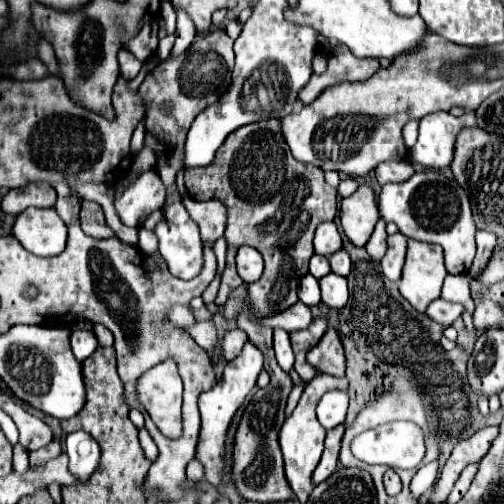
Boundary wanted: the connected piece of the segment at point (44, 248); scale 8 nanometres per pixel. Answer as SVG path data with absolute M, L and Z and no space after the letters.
M28 207L16 217L12 235L34 255L60 255L66 247L66 225L56 209Z

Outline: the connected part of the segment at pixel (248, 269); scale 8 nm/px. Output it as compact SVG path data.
M240 247L236 253L236 267L238 267L238 275L246 281L246 283L254 283L264 269L264 261L260 257L260 253L254 247Z

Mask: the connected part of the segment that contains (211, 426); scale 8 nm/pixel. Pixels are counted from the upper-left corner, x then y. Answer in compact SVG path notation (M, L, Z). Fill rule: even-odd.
M248 341L242 355L226 365L226 369L222 373L222 379L212 387L212 391L206 391L206 393L200 395L198 405L200 405L202 427L200 427L200 437L198 437L198 445L196 445L196 459L204 465L204 479L208 483L216 485L216 487L222 483L222 475L224 475L226 433L228 433L230 421L232 421L234 413L238 411L238 407L248 397L248 393L254 389L256 379L258 379L258 375L262 371L262 363L264 363L262 353Z

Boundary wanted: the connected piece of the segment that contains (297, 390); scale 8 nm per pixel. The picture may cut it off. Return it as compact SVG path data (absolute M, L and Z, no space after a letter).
M300 383L300 385L294 385L294 389L292 389L292 393L290 393L290 397L288 397L285 415L288 417L292 414L292 411L296 408L296 403L298 403L298 399L300 399L300 395L302 395L302 391L304 391L304 385Z

